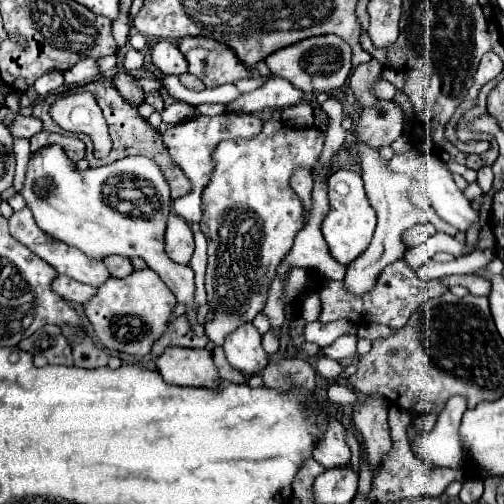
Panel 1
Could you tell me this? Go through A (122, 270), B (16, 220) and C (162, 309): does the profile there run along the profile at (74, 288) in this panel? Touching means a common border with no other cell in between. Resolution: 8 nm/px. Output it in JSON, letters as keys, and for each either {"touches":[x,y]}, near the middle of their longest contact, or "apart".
{"A":"apart","B":{"touches":[78,281]},"C":{"touches":[90,298]}}

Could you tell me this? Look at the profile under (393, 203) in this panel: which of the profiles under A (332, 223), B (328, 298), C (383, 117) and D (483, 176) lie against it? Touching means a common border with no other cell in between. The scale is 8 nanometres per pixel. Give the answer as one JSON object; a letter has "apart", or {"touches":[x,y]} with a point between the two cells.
{"A":{"touches":[375,214]},"B":{"touches":[374,284]},"C":{"touches":[366,144]},"D":"apart"}

